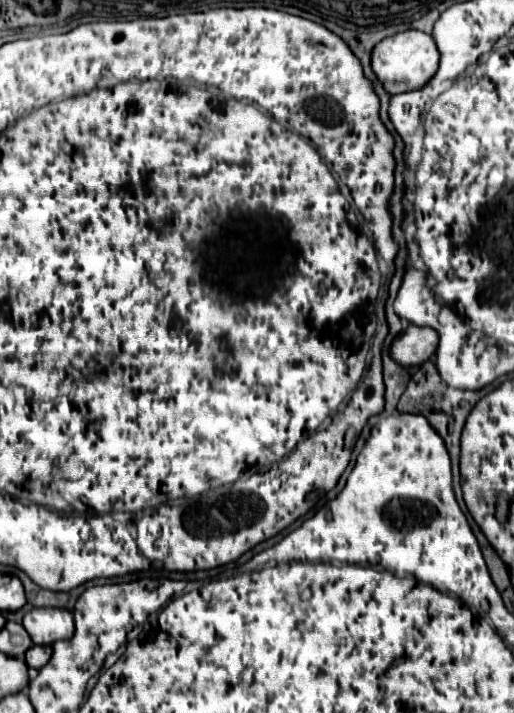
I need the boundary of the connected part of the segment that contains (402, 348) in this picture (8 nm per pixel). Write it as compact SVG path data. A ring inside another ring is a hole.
M410 325L390 345L392 359L402 367L420 365L430 359L438 345L438 333L430 327Z

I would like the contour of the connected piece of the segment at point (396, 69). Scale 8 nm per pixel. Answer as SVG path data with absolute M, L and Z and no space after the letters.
M410 29L410 31L402 31L396 33L392 37L382 39L370 53L370 63L372 63L372 71L378 77L378 81L384 85L384 89L390 95L396 93L404 93L404 91L412 91L412 89L420 89L434 73L436 73L436 65L438 65L438 53L436 53L436 43L430 35Z

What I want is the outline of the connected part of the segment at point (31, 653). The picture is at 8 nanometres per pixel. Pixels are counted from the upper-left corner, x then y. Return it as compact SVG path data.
M32 645L28 651L26 651L26 663L34 669L40 669L44 663L48 663L52 655L52 647L50 645Z

